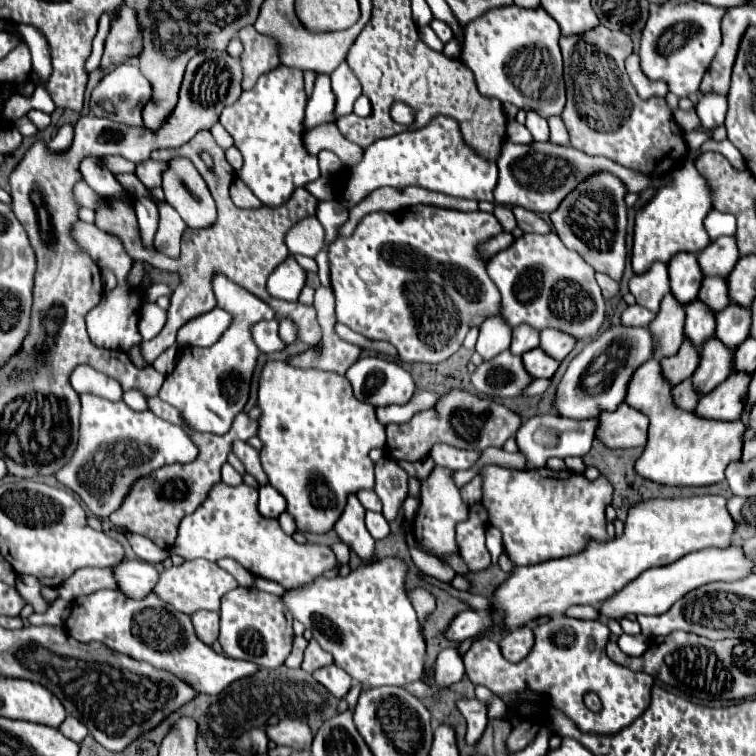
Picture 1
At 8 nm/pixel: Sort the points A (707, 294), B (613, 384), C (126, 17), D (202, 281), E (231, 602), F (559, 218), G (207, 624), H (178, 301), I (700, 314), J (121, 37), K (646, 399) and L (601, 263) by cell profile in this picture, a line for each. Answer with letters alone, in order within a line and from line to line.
A
B
C J
D H
E
F L
G
I
K

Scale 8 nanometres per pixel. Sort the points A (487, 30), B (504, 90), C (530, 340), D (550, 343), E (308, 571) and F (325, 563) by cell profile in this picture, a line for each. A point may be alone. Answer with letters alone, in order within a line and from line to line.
A B
C
D
E F

